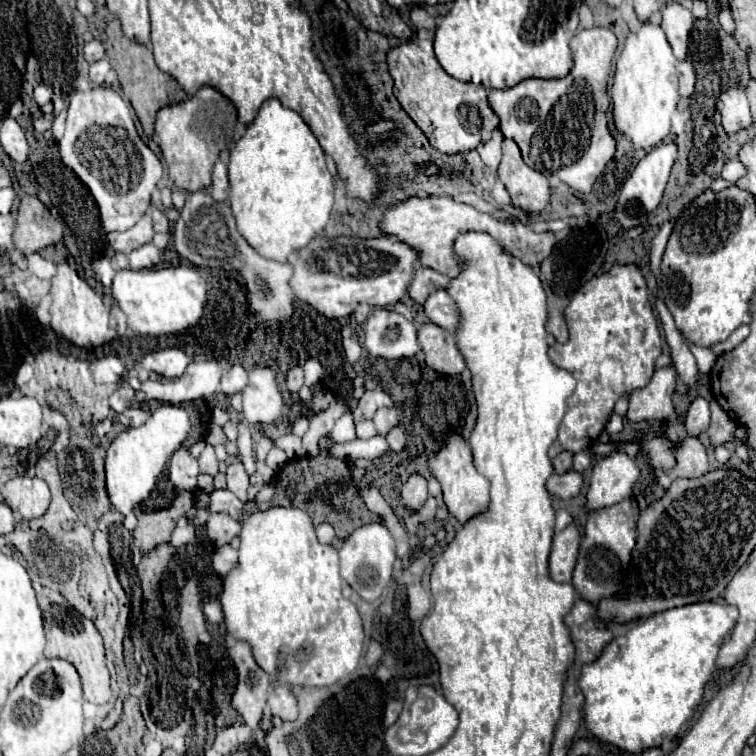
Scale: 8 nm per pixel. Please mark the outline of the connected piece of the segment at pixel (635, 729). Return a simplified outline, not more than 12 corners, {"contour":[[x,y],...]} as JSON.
{"contour":[[737,608],[651,614],[583,664],[587,730],[631,754],[701,704]]}

